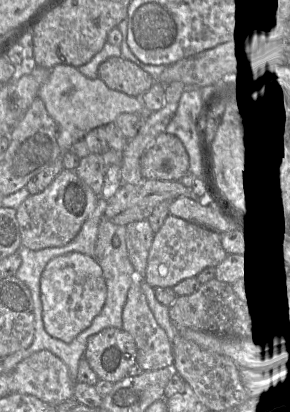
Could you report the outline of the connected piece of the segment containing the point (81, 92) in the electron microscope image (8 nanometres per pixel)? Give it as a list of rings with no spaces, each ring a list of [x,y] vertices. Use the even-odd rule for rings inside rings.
[[[60,64],[53,67],[48,80],[40,86],[38,96],[57,125],[57,143],[61,157],[63,152],[69,151],[71,145],[84,139],[92,129],[115,121],[122,113],[145,112],[142,96],[135,97],[112,90],[99,77],[89,79],[78,68],[70,65]]]

